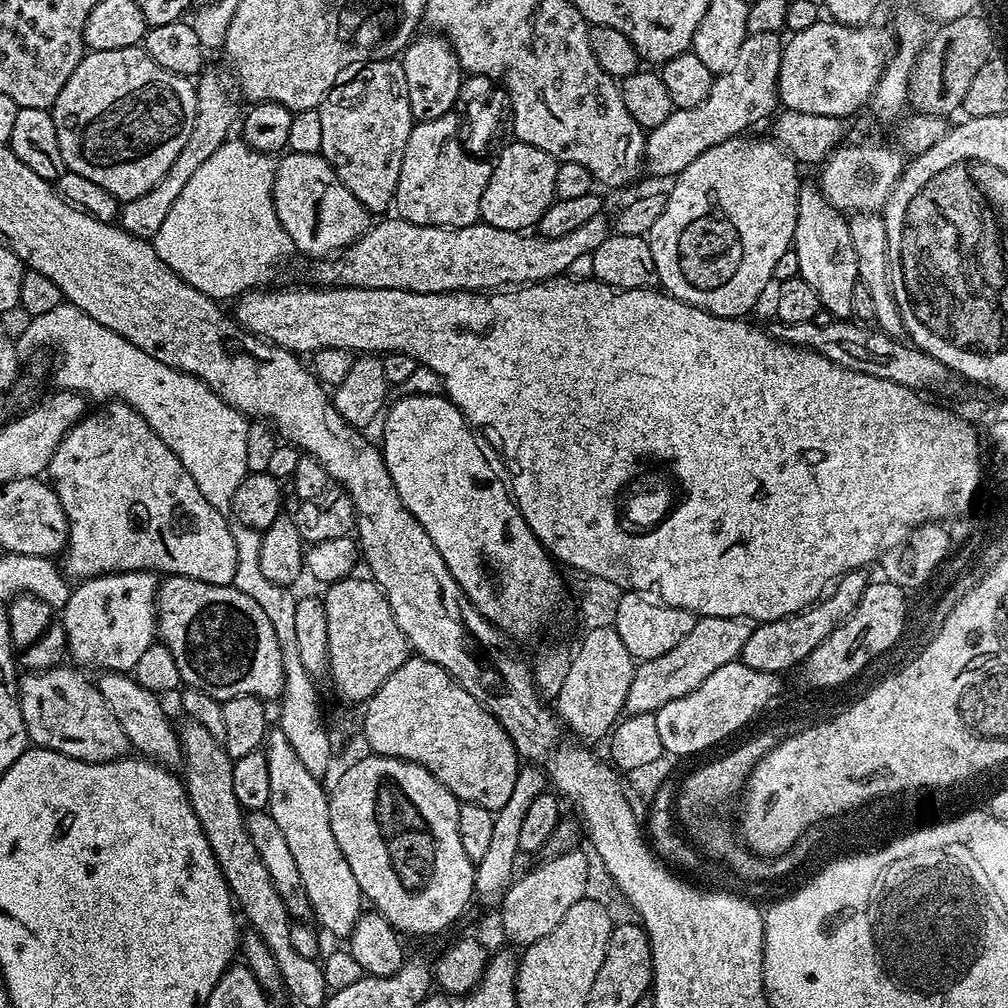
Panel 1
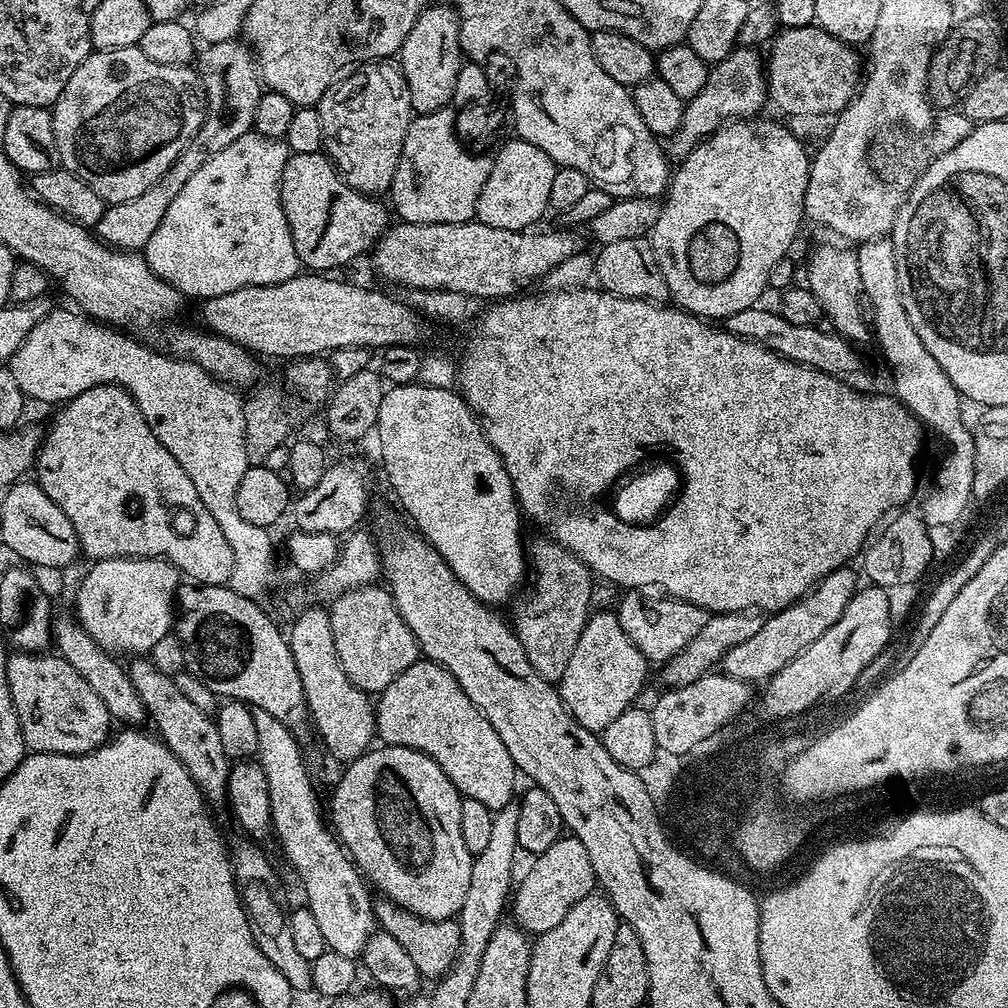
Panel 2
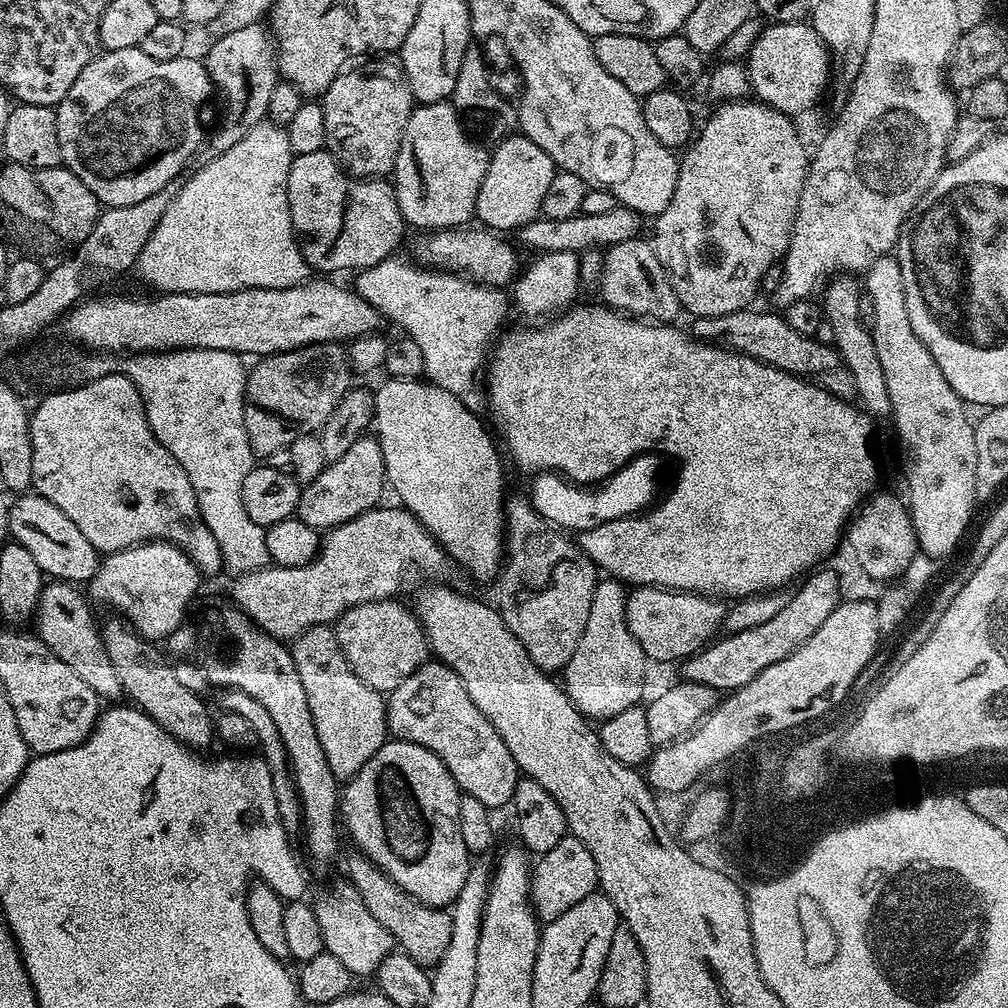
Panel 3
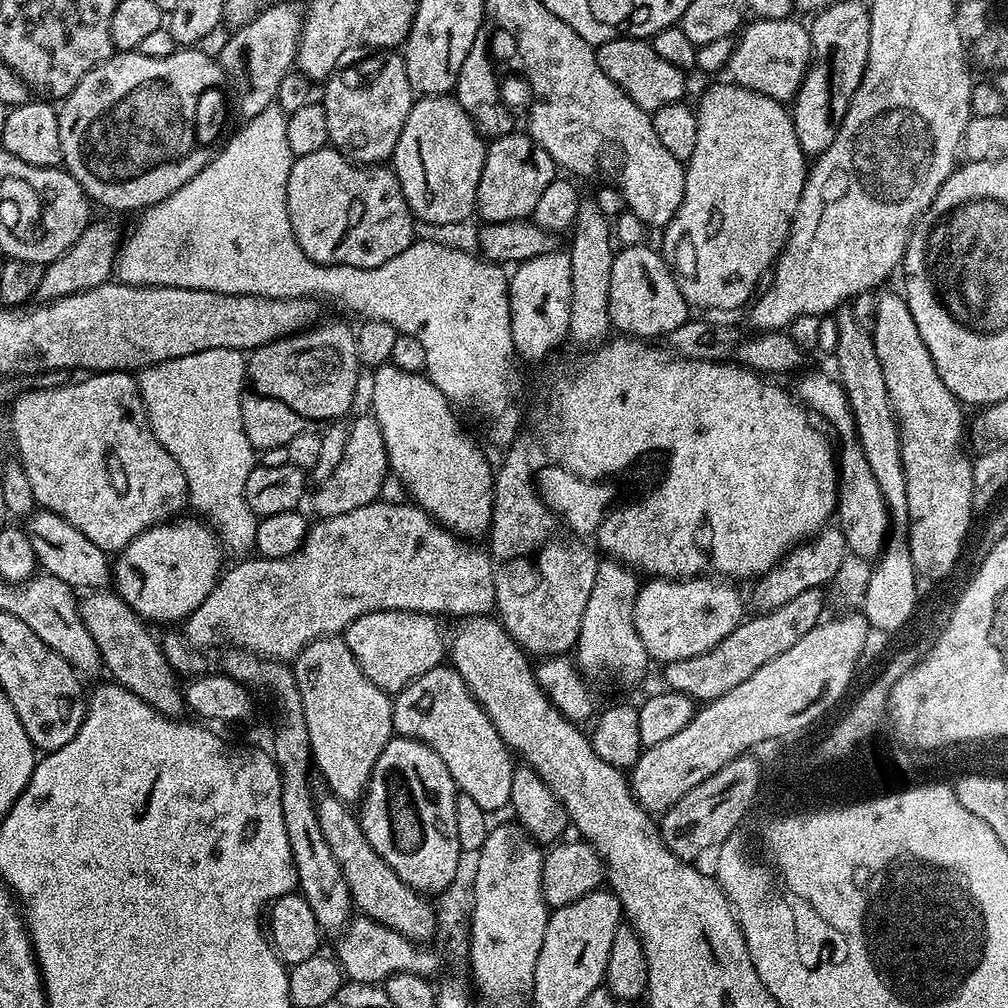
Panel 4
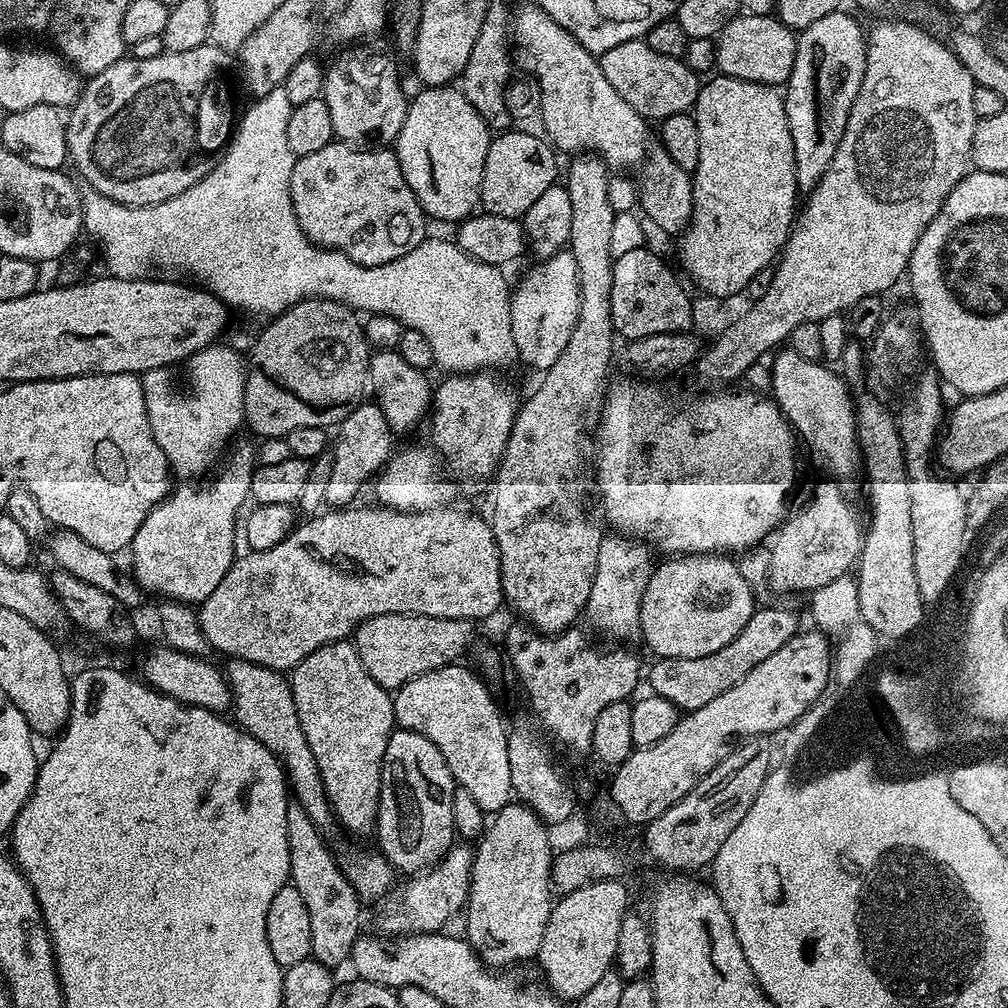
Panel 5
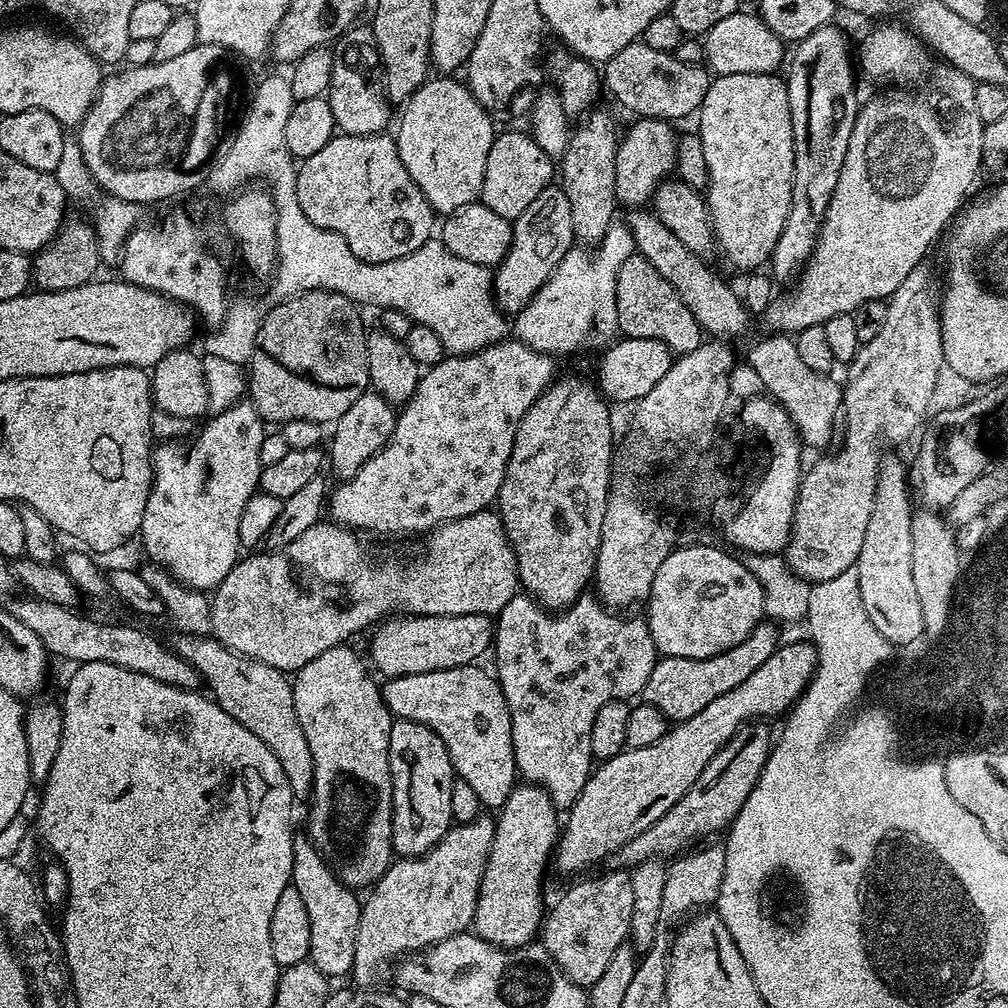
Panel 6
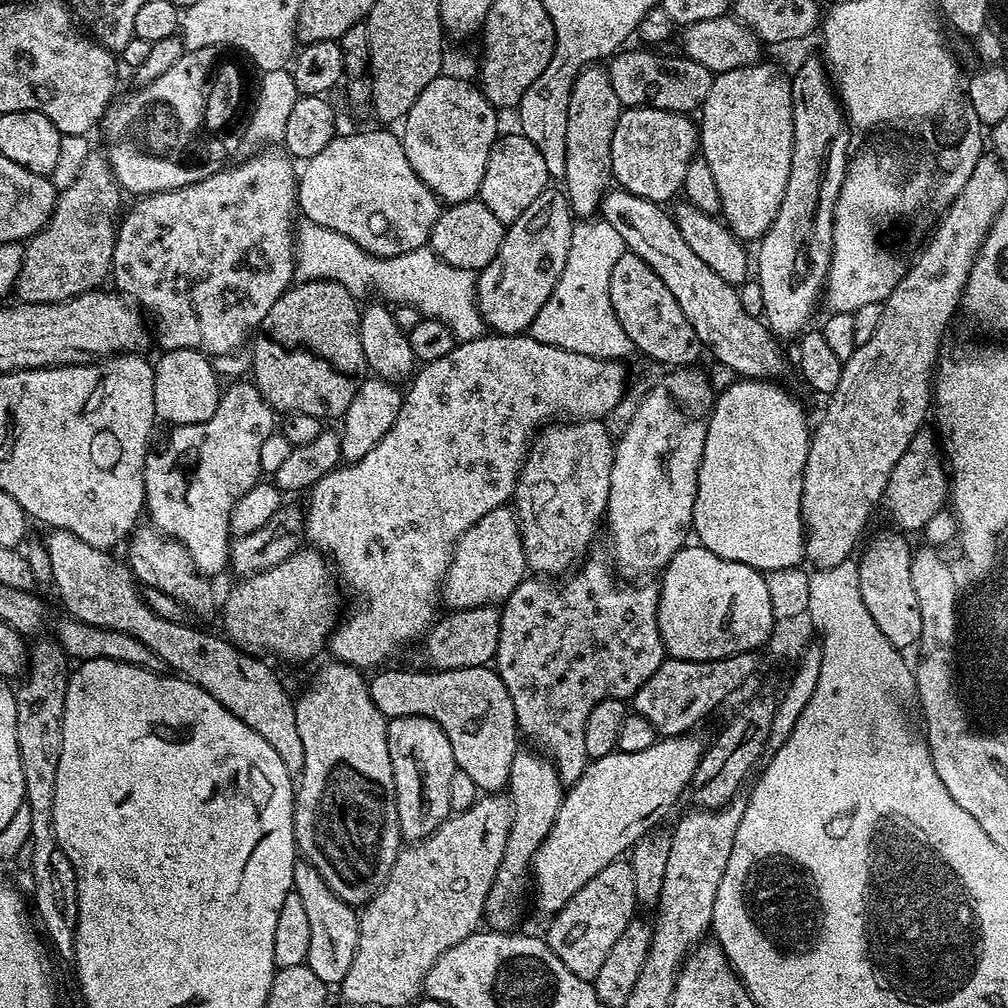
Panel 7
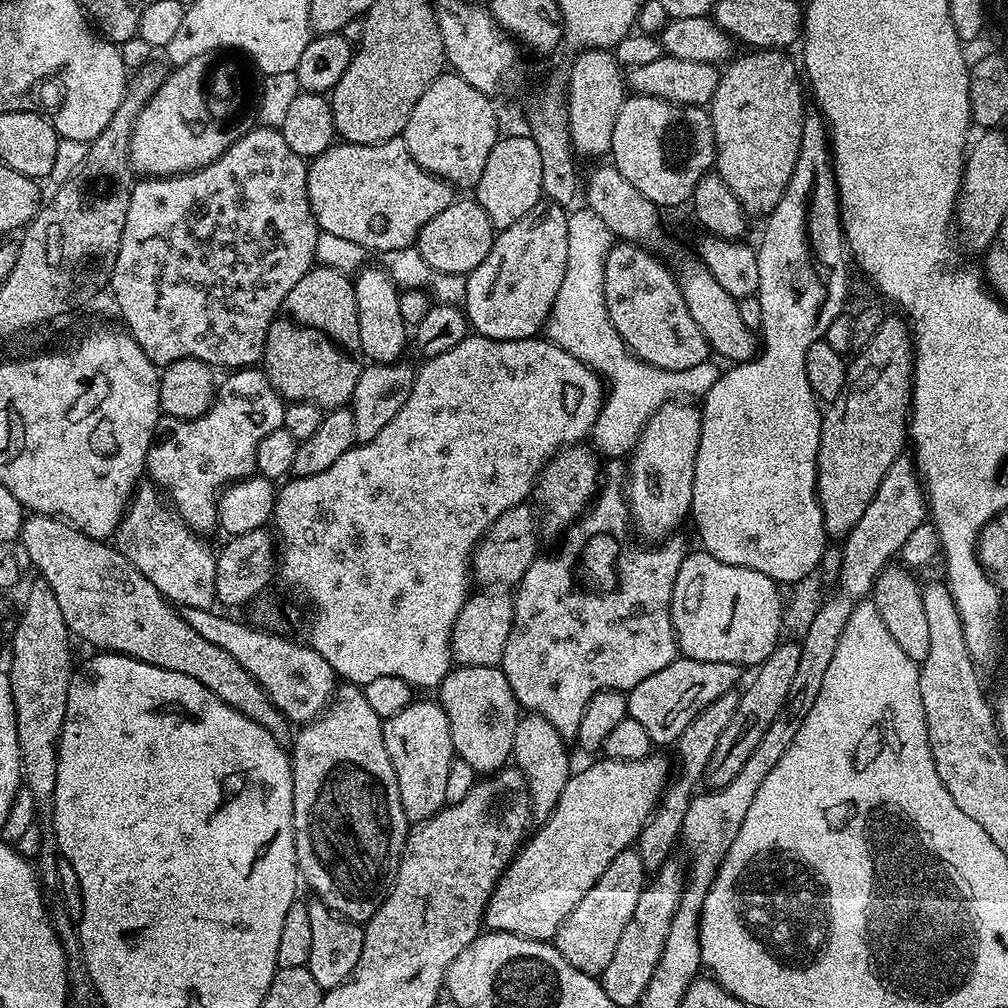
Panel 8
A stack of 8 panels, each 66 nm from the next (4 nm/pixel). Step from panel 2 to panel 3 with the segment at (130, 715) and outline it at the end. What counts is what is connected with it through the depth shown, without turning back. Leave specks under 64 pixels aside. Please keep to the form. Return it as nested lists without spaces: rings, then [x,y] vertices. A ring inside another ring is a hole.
[[[48,582],[40,591],[40,600],[36,603],[34,613],[35,635],[50,649],[94,694],[104,702],[116,702],[124,696],[122,682],[118,682],[118,674],[114,674],[114,666],[110,666],[110,658],[106,654],[106,646],[100,637],[98,620],[92,617],[93,605],[89,597],[79,592],[72,582]]]

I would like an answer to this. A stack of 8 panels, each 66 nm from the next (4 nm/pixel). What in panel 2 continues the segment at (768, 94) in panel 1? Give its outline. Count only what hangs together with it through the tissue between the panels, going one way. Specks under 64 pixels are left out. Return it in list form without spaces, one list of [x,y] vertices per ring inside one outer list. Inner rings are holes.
[[[737,46],[729,56],[709,67],[706,86],[702,86],[702,90],[698,90],[698,94],[685,103],[682,126],[670,138],[673,157],[687,156],[700,141],[707,140],[725,124],[755,117],[759,113],[756,111],[769,103],[766,64],[761,53],[760,56],[758,53],[755,47]]]

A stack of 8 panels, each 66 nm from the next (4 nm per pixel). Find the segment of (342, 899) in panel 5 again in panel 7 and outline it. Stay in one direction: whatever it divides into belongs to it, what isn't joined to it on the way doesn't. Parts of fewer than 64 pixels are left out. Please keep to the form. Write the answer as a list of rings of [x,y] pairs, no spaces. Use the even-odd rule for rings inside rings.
[[[298,862],[294,866],[294,878],[292,879],[292,890],[302,898],[306,915],[310,921],[310,950],[306,961],[310,970],[322,978],[322,982],[329,986],[338,986],[346,978],[350,970],[350,962],[354,962],[354,954],[358,950],[358,930],[360,929],[360,918],[357,909],[353,905],[342,902],[322,882],[322,874],[314,870],[306,862]]]

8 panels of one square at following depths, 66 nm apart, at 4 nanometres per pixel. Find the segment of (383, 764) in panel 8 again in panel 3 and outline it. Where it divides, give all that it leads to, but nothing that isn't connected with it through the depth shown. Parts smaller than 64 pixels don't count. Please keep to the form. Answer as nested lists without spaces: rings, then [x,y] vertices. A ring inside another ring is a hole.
[[[316,624],[306,629],[291,641],[290,651],[302,690],[306,690],[306,702],[314,718],[314,730],[318,730],[318,742],[322,742],[326,762],[330,762],[330,770],[337,781],[347,782],[362,770],[362,766],[366,766],[366,762],[370,762],[370,758],[374,758],[385,740],[389,739],[385,693],[366,686],[362,678],[350,670],[350,662],[346,662],[346,654],[342,654],[335,627]]]

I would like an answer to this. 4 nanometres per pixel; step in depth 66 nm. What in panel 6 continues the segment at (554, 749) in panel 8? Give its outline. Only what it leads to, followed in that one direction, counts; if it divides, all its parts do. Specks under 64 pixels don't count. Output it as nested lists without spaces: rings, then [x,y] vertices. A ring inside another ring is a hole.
[[[527,782],[517,783],[504,805],[498,809],[498,815],[495,817],[494,842],[490,846],[490,854],[480,883],[476,913],[472,919],[475,935],[483,938],[488,944],[506,949],[523,948],[525,944],[533,943],[537,939],[542,928],[542,917],[546,912],[540,887],[544,884],[544,871],[550,868],[550,857],[553,855],[562,831],[561,821],[559,824],[556,816],[558,816],[558,810],[550,802],[544,789]]]

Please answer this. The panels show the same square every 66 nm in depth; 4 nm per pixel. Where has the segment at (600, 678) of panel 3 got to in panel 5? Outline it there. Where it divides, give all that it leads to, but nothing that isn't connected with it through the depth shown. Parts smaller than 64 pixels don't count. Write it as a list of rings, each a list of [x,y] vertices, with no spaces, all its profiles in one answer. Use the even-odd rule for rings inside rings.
[[[608,534],[598,546],[598,570],[594,570],[594,586],[590,586],[590,598],[586,609],[589,620],[608,642],[628,642],[641,639],[640,615],[642,614],[642,594],[652,577],[653,553],[649,545],[629,540],[619,534]]]

